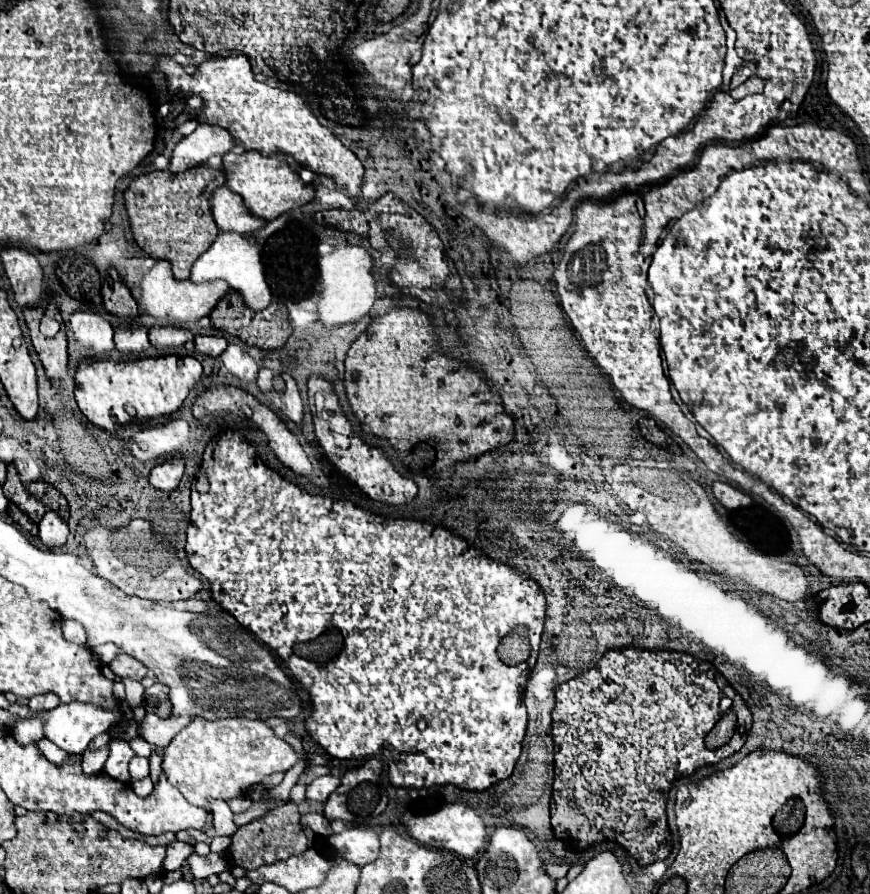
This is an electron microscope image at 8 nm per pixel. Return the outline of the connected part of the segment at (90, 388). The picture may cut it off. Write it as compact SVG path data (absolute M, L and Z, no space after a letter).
M166 355L166 357L146 357L138 361L90 361L82 359L78 363L74 381L74 397L80 411L100 429L116 431L132 417L156 419L178 411L188 397L190 389L202 375L202 365L190 355Z

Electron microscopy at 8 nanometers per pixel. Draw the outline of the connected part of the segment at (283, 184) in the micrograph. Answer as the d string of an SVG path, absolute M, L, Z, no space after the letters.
M244 151L244 153L226 153L222 157L224 161L224 173L226 173L226 187L238 193L246 207L252 211L252 215L262 217L266 221L276 219L278 215L298 209L306 203L310 203L316 195L316 189L312 185L306 185L298 171L290 169L286 157L282 153L278 155L258 155L258 151Z

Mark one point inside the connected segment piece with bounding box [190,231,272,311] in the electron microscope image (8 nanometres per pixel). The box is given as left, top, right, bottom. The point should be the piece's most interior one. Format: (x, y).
(232, 257)

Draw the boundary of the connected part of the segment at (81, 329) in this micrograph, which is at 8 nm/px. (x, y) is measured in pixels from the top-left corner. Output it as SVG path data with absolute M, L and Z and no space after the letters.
M76 311L70 319L70 327L80 345L90 345L96 353L114 349L114 329L104 317L90 311Z

